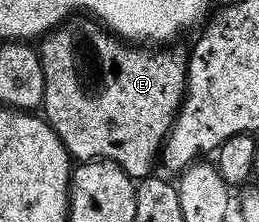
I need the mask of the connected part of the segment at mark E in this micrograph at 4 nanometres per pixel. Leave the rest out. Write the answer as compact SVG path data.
M72 16L55 27L38 43L41 68L45 72L45 96L42 117L57 132L61 144L72 159L84 162L115 162L133 180L148 177L175 123L187 89L187 60L184 51L175 48L140 48L104 28L90 16Z

